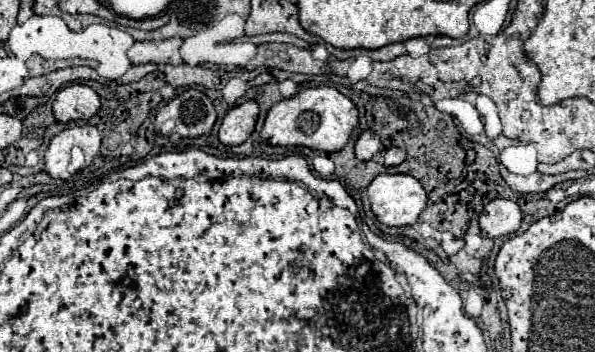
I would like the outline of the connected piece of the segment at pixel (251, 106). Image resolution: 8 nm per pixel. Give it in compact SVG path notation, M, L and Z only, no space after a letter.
M246 101L242 105L232 107L218 131L218 139L224 145L242 145L254 131L258 119L258 103L256 101Z

